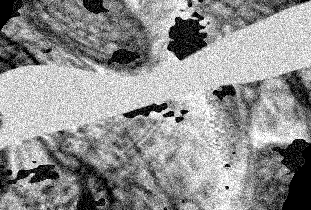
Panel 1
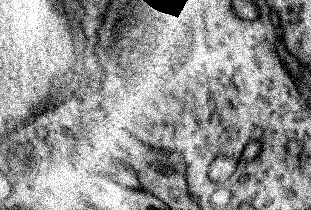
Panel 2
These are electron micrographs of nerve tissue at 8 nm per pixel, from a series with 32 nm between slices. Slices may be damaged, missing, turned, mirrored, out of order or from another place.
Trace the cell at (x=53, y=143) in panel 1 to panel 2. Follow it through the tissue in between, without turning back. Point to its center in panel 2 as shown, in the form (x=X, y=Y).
(x=246, y=12)

